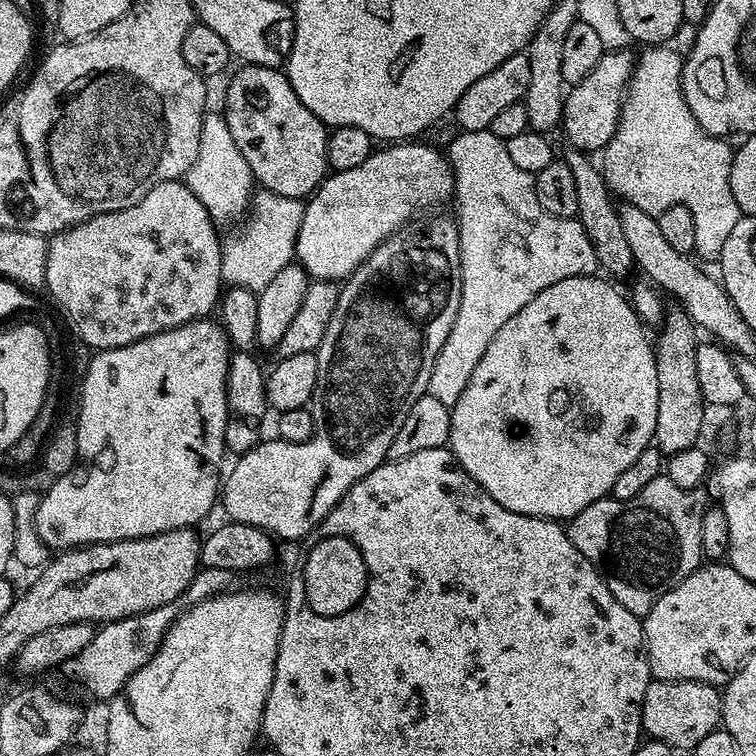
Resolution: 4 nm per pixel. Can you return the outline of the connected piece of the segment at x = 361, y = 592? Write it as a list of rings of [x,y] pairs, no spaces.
[[[324,538],[317,540],[310,550],[306,567],[301,568],[305,575],[306,600],[316,614],[337,617],[350,610],[365,596],[369,584],[369,571],[362,559],[361,551],[349,539]]]

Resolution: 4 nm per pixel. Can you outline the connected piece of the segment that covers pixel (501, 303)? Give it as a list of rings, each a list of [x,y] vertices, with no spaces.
[[[486,128],[473,132],[460,130],[457,133],[446,147],[446,155],[456,182],[454,205],[456,204],[455,219],[460,229],[462,294],[454,326],[450,326],[450,335],[446,342],[442,342],[438,358],[434,358],[434,370],[430,370],[427,390],[427,395],[438,398],[438,402],[449,406],[462,398],[462,390],[466,390],[470,374],[474,374],[482,354],[486,354],[490,338],[494,338],[494,334],[498,334],[498,330],[502,330],[502,326],[506,326],[506,322],[510,322],[510,318],[514,318],[514,314],[518,314],[518,310],[522,310],[522,306],[526,306],[534,294],[542,294],[546,286],[554,286],[554,282],[562,282],[562,278],[595,276],[598,272],[594,247],[579,220],[558,218],[542,210],[542,202],[538,202],[536,193],[535,175],[520,169],[510,159],[502,138]]]

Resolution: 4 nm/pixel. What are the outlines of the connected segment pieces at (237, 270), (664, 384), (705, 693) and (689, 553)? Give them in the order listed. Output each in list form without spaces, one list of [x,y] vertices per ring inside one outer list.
[[[260,190],[253,195],[251,205],[246,213],[246,219],[235,229],[232,237],[225,239],[220,253],[220,278],[225,285],[234,288],[245,288],[251,292],[259,293],[270,281],[278,275],[286,265],[293,263],[296,255],[296,239],[298,230],[302,226],[304,213],[300,200],[286,198],[282,194],[274,194],[267,190]]]
[[[672,306],[664,313],[663,320],[658,325],[658,331],[654,336],[654,351],[656,353],[656,365],[658,366],[658,422],[656,423],[655,447],[659,448],[665,457],[678,454],[687,448],[697,447],[701,443],[699,430],[702,425],[702,414],[705,407],[702,398],[702,390],[698,390],[698,329],[696,323],[679,306]]]
[[[657,680],[646,686],[646,698],[642,698],[642,722],[645,737],[660,740],[674,750],[691,750],[721,723],[724,710],[722,692],[715,684],[703,684],[693,680]]]
[[[667,474],[654,478],[634,498],[605,498],[586,506],[567,521],[570,542],[595,567],[610,594],[641,618],[674,586],[702,564],[703,491],[674,486]]]

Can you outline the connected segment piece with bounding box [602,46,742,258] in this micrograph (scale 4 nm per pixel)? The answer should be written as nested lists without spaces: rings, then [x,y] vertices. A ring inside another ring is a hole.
[[[648,46],[641,52],[644,53],[635,61],[632,79],[624,93],[618,130],[602,149],[604,180],[617,197],[621,196],[621,201],[638,206],[638,210],[646,210],[646,214],[651,216],[657,217],[672,206],[684,206],[690,210],[698,236],[708,236],[709,254],[712,258],[719,257],[722,246],[726,246],[726,238],[730,238],[730,230],[734,230],[742,215],[730,190],[733,145],[728,145],[727,139],[711,136],[709,132],[702,130],[702,126],[698,126],[698,118],[694,118],[690,106],[686,106],[680,85],[684,60],[676,49],[671,46]]]

